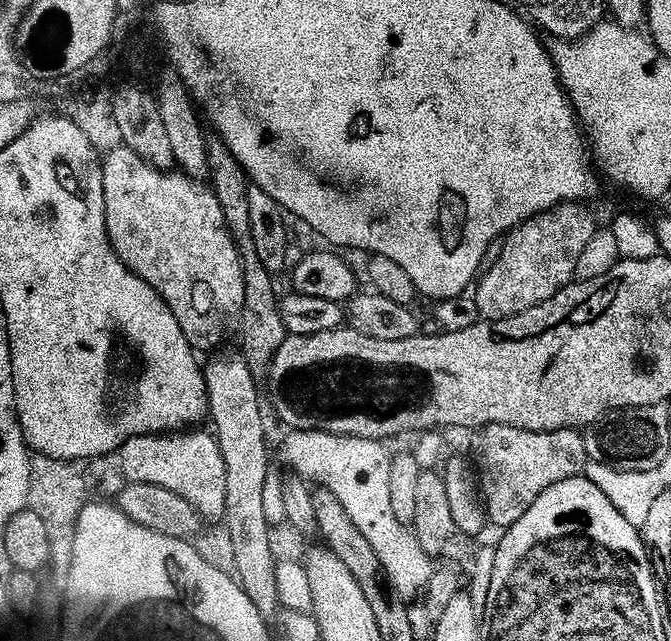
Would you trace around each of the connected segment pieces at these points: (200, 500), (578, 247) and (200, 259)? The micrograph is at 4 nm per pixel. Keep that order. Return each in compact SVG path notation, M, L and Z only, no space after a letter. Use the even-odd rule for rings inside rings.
M188 430L183 434L155 434L150 439L152 452L162 452L162 462L168 460L168 488L184 496L197 509L216 510L221 507L218 492L227 496L226 462L223 461L217 437L211 431Z
M580 202L560 204L508 233L499 245L500 253L499 248L495 253L496 261L487 265L488 273L486 268L474 288L478 310L485 321L505 320L522 314L554 298L554 294L573 283L578 258L582 258L582 250L586 250L598 231L598 225L584 208L587 207Z
M125 146L105 155L102 167L112 249L170 306L193 349L219 349L244 312L247 288L237 237L228 228L222 202L207 183L180 170L160 171Z

